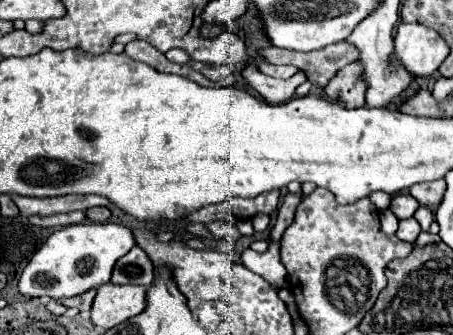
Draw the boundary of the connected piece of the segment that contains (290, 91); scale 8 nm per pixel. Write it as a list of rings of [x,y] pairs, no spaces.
[[[252,64],[242,70],[242,76],[256,92],[260,92],[264,96],[266,102],[274,102],[274,104],[290,100],[294,96],[294,88],[306,80],[306,72],[300,72],[300,70],[290,80],[268,78],[266,74],[260,74],[258,68],[254,68]]]

